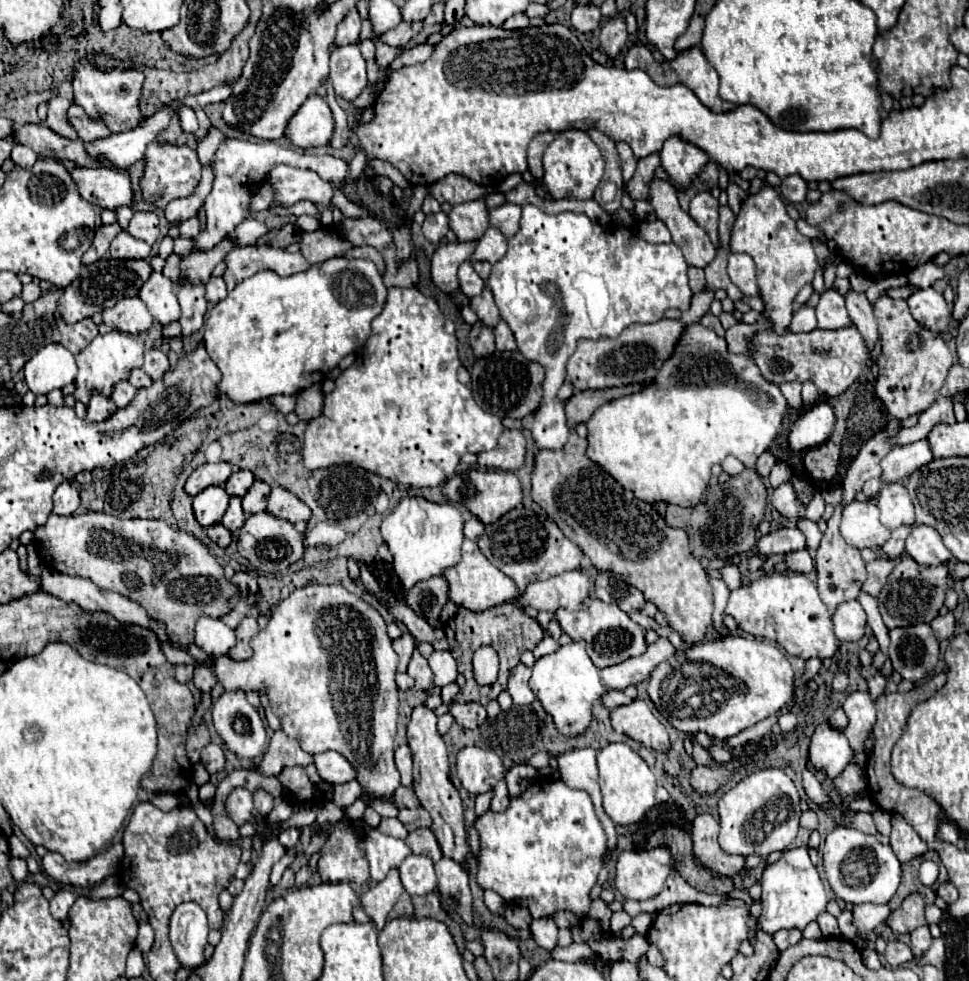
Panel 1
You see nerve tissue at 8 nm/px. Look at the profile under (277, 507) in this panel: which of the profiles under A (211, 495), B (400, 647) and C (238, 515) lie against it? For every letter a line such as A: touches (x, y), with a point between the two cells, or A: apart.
A: apart
B: apart
C: apart

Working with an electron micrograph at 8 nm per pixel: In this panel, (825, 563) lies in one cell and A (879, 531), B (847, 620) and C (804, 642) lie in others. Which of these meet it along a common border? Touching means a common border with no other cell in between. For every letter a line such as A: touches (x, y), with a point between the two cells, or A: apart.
A: touches (842, 536)
B: touches (841, 603)
C: touches (822, 600)

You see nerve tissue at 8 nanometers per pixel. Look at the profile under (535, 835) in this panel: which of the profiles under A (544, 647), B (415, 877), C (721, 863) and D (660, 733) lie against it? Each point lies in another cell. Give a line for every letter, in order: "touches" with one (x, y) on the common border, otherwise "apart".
A: apart
B: apart
C: apart
D: apart

